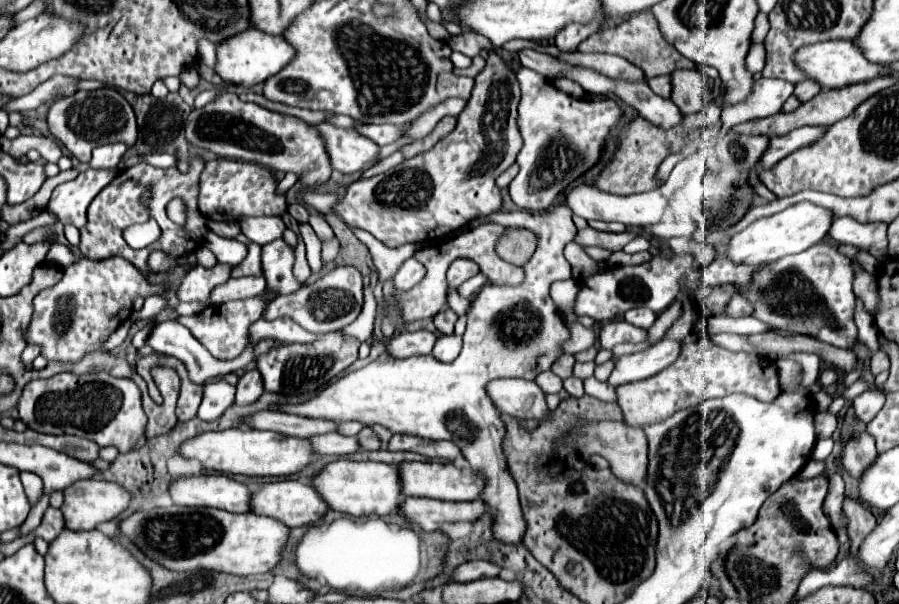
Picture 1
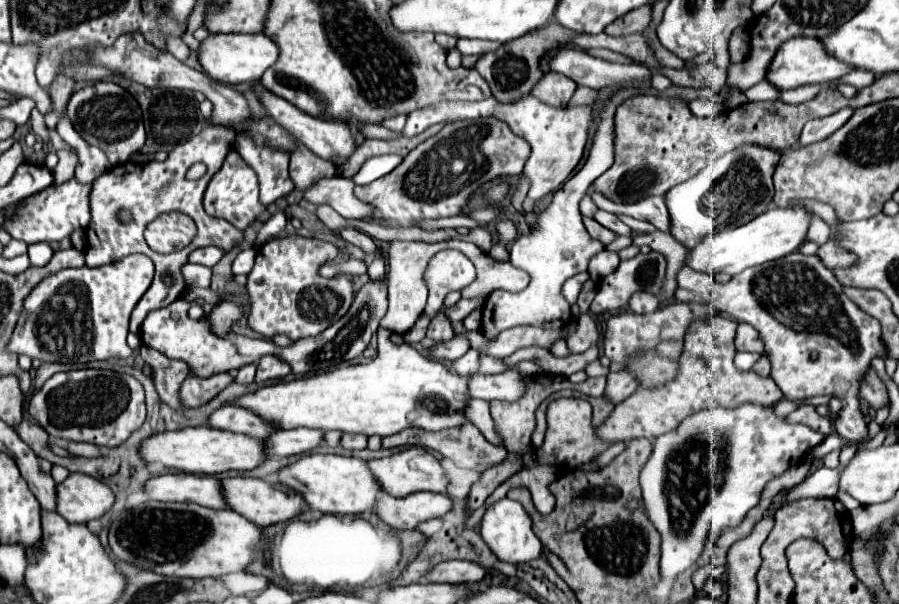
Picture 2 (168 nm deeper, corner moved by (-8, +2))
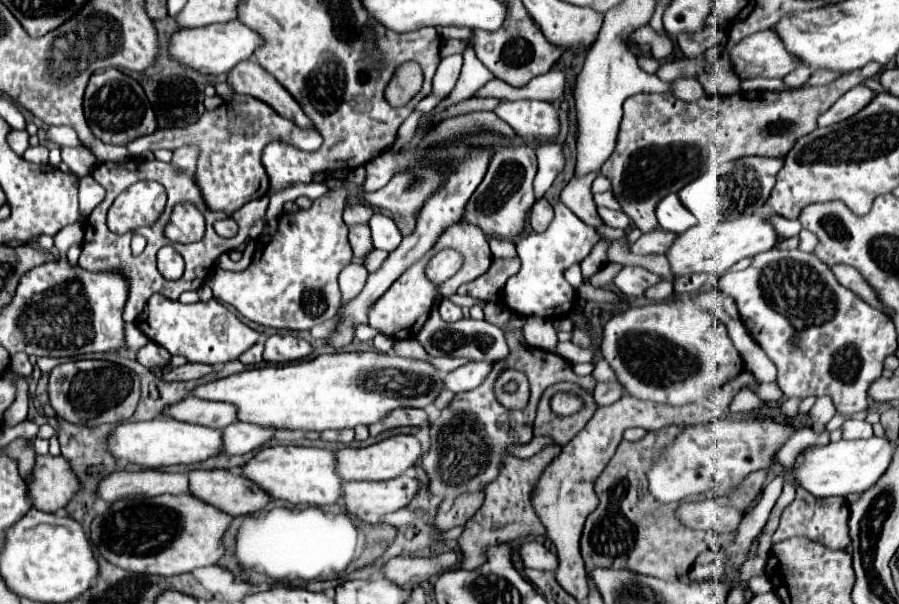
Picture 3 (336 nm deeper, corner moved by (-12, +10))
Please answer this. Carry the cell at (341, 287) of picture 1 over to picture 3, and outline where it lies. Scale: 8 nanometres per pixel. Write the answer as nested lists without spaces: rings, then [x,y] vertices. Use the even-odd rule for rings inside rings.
[[[364,167],[354,169],[342,187],[316,199],[310,209],[282,213],[278,231],[268,237],[268,243],[266,233],[256,239],[252,263],[244,271],[212,269],[204,283],[212,289],[214,299],[232,305],[246,319],[274,329],[306,331],[332,319],[342,307],[338,275],[353,258],[342,211],[352,185],[362,187],[360,181],[364,181]]]

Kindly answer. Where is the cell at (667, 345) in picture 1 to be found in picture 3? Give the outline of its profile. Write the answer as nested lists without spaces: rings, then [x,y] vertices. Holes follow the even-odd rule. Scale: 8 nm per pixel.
[[[608,381],[608,383],[598,383],[594,389],[594,399],[598,405],[612,405],[616,399],[624,395],[624,387],[620,381]]]

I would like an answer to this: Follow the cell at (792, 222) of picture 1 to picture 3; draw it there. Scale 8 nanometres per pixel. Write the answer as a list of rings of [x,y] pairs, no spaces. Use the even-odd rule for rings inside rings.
[[[750,215],[740,217],[734,221],[720,221],[720,223],[698,223],[686,233],[678,235],[672,247],[668,249],[668,261],[676,273],[676,277],[686,273],[710,273],[722,275],[734,263],[746,257],[754,257],[758,253],[770,251],[778,245],[780,237],[776,229],[770,225],[766,215]]]

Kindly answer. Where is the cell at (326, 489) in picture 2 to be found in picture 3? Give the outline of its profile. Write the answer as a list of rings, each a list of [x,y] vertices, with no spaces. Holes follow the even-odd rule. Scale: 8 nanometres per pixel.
[[[278,445],[260,449],[260,453],[244,467],[244,477],[256,481],[272,499],[286,499],[294,505],[334,505],[344,497],[344,479],[338,473],[336,453],[318,447]]]

